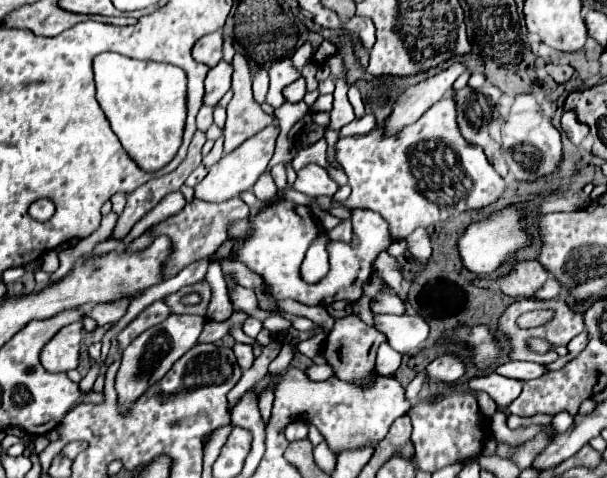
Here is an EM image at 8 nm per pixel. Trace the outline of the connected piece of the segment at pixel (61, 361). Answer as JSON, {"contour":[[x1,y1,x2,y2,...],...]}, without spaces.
{"contour":[[74,322,64,326,44,348,40,354,40,364,54,374,66,374,78,368,80,358,80,342,82,342,82,322]]}

